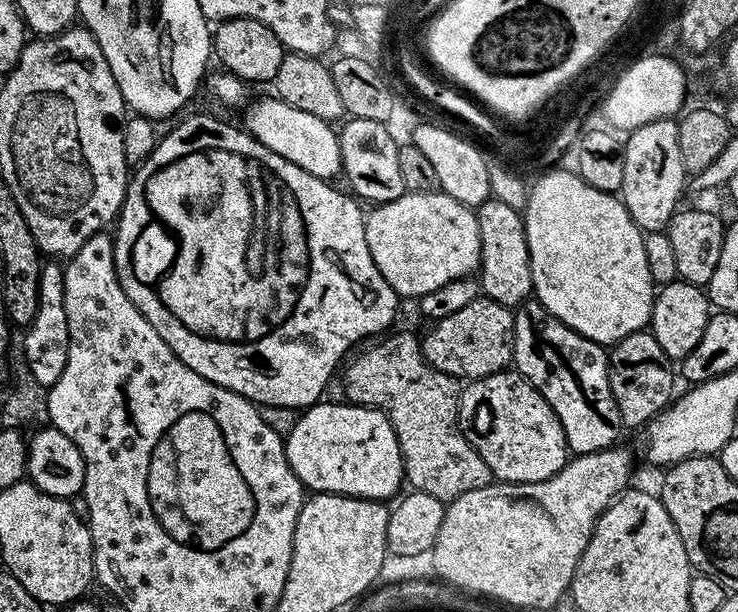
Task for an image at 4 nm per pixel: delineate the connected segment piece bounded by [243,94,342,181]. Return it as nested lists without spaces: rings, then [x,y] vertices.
[[[272,94],[265,100],[255,100],[243,109],[243,127],[251,139],[262,142],[274,156],[286,158],[297,170],[308,172],[315,179],[331,181],[332,176],[341,175],[340,138],[329,121],[314,118],[314,114],[306,114],[306,110],[297,110]]]

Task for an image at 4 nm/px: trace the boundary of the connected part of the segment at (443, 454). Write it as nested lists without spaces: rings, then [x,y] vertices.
[[[395,332],[377,339],[373,348],[368,348],[365,352],[357,351],[347,361],[349,364],[344,372],[343,399],[350,404],[361,404],[363,408],[377,408],[388,419],[400,443],[404,475],[415,491],[434,494],[434,498],[447,502],[466,494],[466,490],[478,490],[493,483],[492,472],[486,462],[482,462],[474,446],[468,444],[468,439],[462,435],[456,421],[460,410],[461,389],[456,377],[447,376],[430,366],[430,362],[426,362],[420,349],[419,335],[415,336],[412,332]]]

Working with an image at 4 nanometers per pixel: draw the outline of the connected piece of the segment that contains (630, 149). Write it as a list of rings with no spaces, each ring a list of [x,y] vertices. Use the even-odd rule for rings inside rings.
[[[672,118],[652,120],[627,133],[622,147],[624,165],[618,195],[640,229],[644,232],[663,232],[670,218],[681,207],[680,195],[686,192],[684,155],[682,150],[678,150],[678,123]]]

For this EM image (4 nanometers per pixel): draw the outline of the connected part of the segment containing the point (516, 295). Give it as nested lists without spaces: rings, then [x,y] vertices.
[[[489,198],[483,200],[474,211],[480,235],[478,279],[481,293],[489,300],[515,309],[533,295],[530,250],[526,242],[526,230],[521,209],[506,206],[506,202]]]

